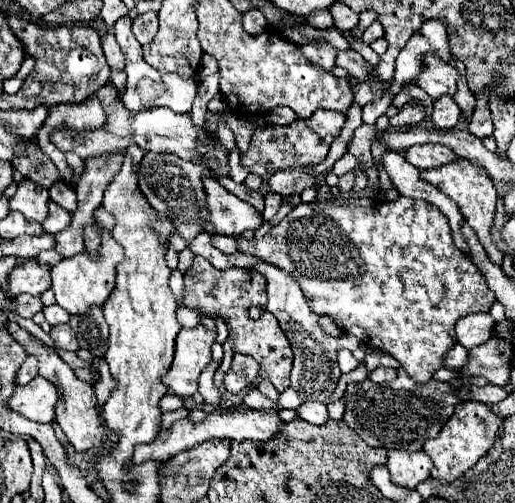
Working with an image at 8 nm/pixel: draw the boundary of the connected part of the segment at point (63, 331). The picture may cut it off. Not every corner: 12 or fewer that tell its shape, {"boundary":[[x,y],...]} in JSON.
{"boundary":[[70,325],[52,327],[50,337],[60,349],[76,351]]}

